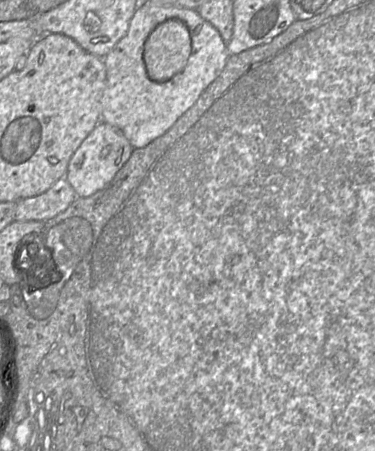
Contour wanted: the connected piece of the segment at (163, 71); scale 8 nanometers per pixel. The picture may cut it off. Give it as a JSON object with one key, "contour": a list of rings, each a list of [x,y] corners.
{"contour":[[[178,19],[159,24],[144,45],[144,63],[149,78],[165,82],[185,67],[192,51],[191,35]]]}

